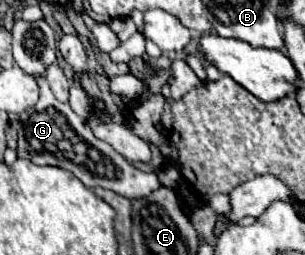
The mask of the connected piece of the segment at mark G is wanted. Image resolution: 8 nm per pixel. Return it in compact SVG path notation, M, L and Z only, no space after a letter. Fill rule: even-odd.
M39 79L39 101L19 115L17 157L29 159L35 165L61 167L73 173L87 189L95 189L95 187L111 189L129 201L147 197L161 187L155 171L151 173L139 171L123 155L119 155L109 143L97 139L87 119L79 117L69 105L53 97L45 79Z

